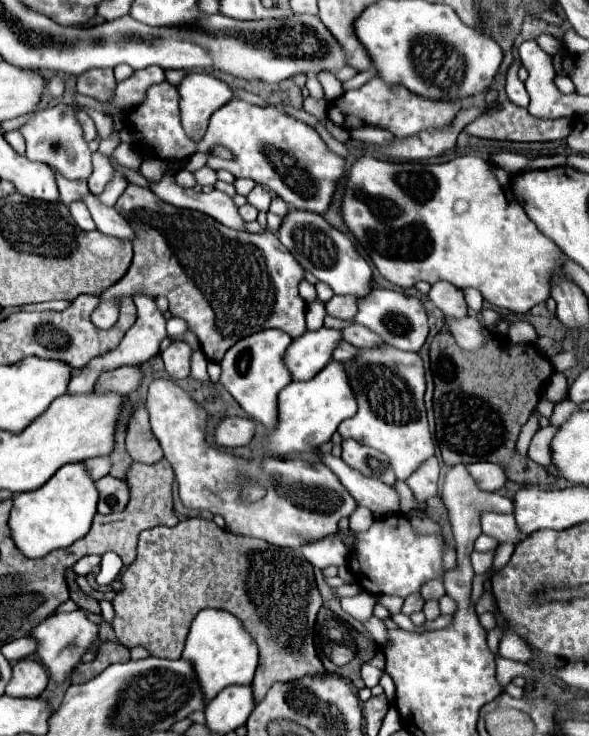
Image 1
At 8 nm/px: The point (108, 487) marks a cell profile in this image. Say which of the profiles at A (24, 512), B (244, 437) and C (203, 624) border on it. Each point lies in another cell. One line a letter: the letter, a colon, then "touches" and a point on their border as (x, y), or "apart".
A: touches (98, 496)
B: apart
C: apart

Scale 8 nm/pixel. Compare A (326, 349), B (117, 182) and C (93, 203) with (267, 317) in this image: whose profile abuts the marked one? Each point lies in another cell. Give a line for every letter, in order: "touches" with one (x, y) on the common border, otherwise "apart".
A: touches (300, 336)
B: touches (121, 194)
C: touches (123, 217)

